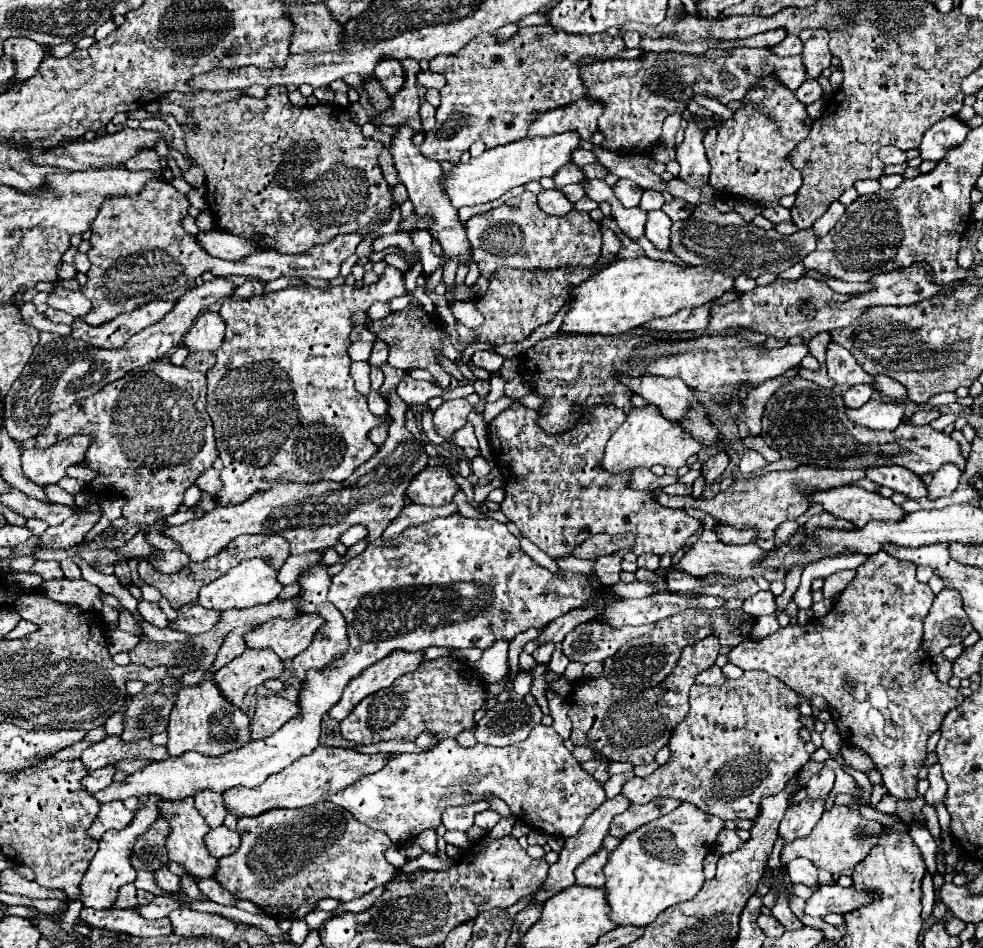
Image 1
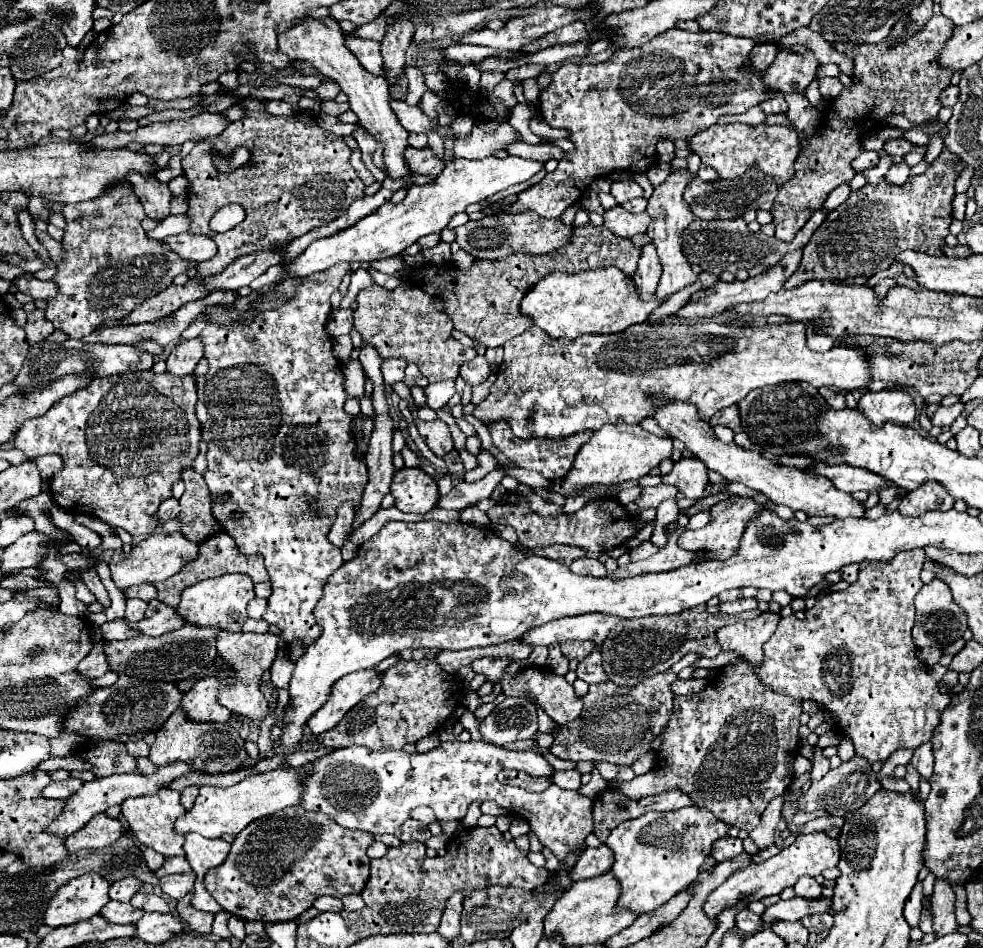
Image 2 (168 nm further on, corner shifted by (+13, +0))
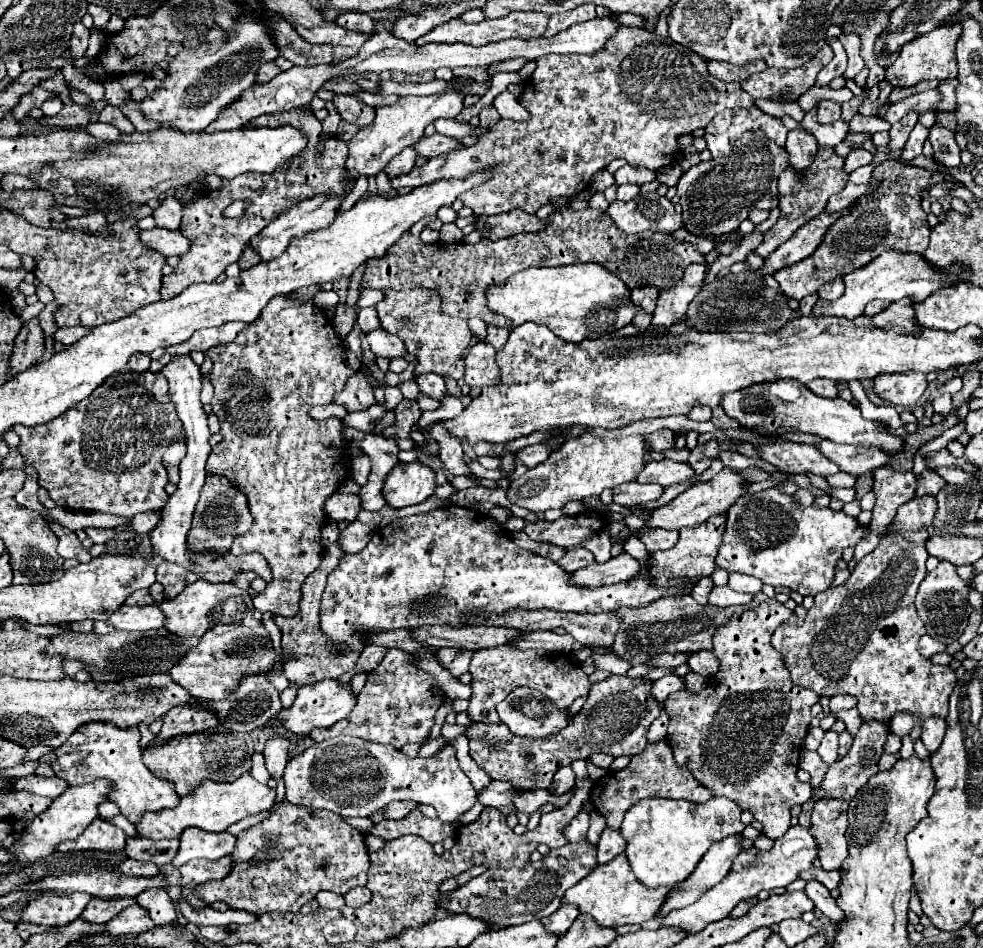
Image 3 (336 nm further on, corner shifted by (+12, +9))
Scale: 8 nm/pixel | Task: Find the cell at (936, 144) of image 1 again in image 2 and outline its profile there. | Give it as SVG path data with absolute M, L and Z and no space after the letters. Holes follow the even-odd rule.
M893 139L893 141L887 141L887 145L885 145L885 151L889 153L889 155L907 155L913 147L917 147L917 145L913 145L911 141L907 141L907 139Z

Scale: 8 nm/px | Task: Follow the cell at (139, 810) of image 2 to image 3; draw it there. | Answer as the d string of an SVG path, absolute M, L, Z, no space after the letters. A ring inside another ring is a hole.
M88 722L82 724L62 746L58 746L54 754L56 760L50 762L50 768L70 786L82 786L96 778L110 780L112 790L108 792L108 800L114 802L120 808L122 816L126 816L132 824L136 824L146 810L176 808L180 802L178 794L172 792L172 784L154 776L142 762L138 728L122 730L106 722Z

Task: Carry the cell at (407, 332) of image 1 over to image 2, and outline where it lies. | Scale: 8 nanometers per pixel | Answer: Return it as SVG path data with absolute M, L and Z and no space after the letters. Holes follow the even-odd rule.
M399 285L395 289L369 287L357 295L357 309L353 311L353 327L361 333L363 341L373 345L377 353L385 357L403 357L407 363L417 363L419 371L429 381L455 379L459 367L465 361L471 361L477 351L465 347L451 337L453 323L447 313L441 313L433 307L431 295L415 285Z

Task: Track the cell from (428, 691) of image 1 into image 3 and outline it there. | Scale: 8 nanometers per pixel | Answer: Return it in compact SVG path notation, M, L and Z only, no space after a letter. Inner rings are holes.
M390 648L380 662L380 666L368 674L366 686L358 696L358 702L350 716L344 720L336 722L334 726L322 730L316 728L310 732L310 738L314 742L322 742L328 738L336 738L340 734L348 736L358 736L370 742L382 742L382 744L392 744L394 748L408 744L422 744L430 728L434 724L434 714L444 702L444 692L436 686L434 678L420 668L416 668L410 662L410 654L398 648Z

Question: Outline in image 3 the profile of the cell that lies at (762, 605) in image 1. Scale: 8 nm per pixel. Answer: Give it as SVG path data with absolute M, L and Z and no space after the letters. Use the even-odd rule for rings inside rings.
M714 586L710 596L708 596L708 602L714 604L714 606L732 606L732 604L748 604L752 600L752 594L740 594L740 592L734 592L730 590L728 586Z

